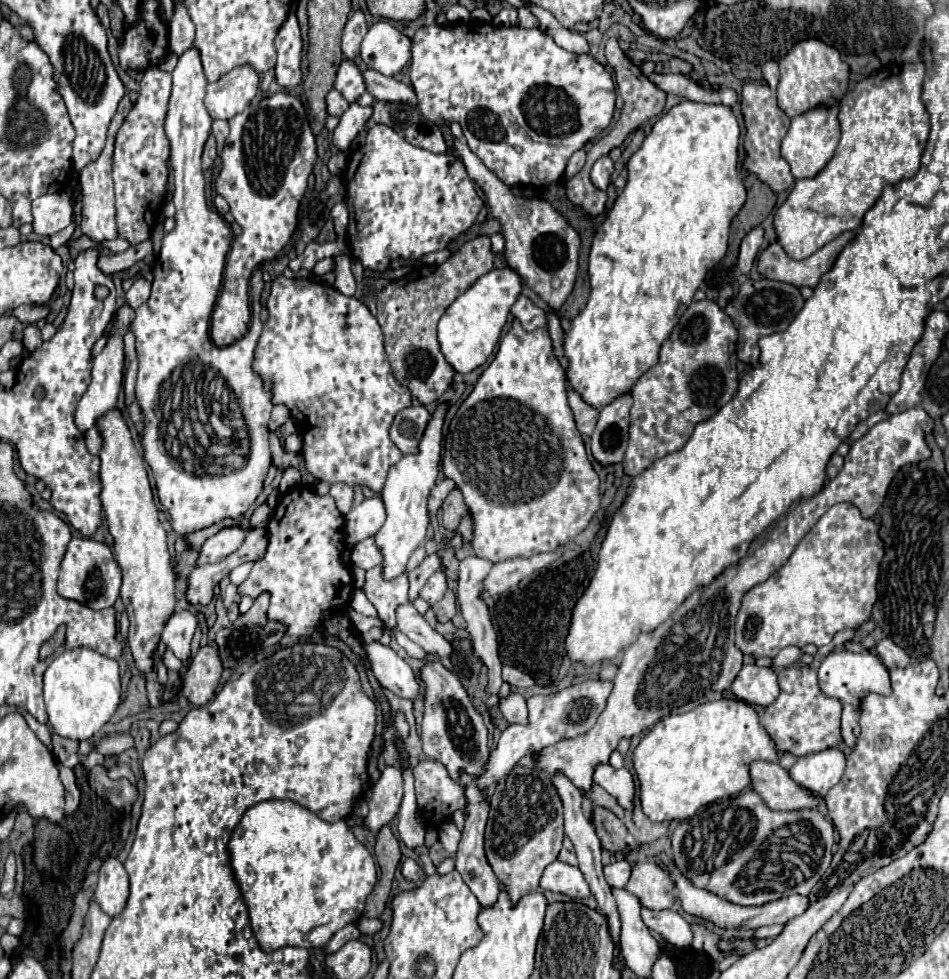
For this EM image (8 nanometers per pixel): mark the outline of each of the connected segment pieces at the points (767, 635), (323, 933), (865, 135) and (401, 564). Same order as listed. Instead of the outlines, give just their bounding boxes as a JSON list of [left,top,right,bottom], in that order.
[[736,504,884,658],[228,800,376,952],[774,64,930,260],[374,404,448,580]]

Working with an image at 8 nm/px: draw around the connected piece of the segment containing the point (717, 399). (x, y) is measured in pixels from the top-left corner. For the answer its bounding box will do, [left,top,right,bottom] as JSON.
[622,300,738,478]

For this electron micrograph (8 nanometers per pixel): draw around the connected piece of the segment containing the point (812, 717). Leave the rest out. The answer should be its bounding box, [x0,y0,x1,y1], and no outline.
[760,666,842,756]

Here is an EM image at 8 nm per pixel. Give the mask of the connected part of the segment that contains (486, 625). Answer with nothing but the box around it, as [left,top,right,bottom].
[458,556,502,696]

